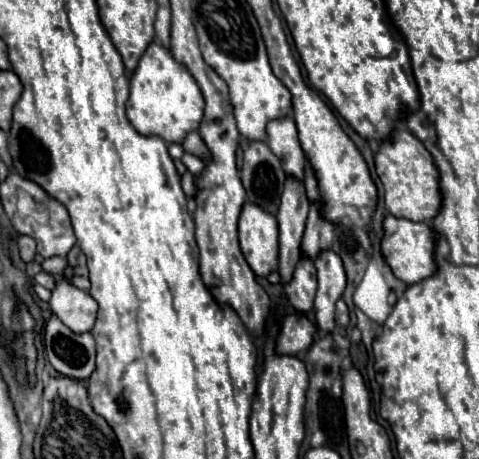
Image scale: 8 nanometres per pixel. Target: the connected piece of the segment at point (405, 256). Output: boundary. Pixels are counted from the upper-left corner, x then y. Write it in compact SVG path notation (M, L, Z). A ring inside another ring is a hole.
M386 215L384 219L384 239L382 239L382 253L388 261L388 265L392 267L394 275L398 279L402 279L404 283L412 285L418 283L430 275L436 273L438 265L436 265L436 233L432 231L432 227L428 223L414 223L410 219L402 219L402 217L394 217L394 215Z

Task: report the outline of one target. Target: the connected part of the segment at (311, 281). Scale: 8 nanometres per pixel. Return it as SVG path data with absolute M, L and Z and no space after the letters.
M300 259L290 283L284 285L290 305L298 313L310 313L316 295L316 269L310 259Z

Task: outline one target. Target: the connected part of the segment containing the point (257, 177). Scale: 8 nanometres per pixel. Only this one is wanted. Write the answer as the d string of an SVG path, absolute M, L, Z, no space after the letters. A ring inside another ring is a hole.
M258 141L246 145L240 179L250 203L258 205L270 215L278 213L286 175L282 171L280 159L270 151L266 143Z

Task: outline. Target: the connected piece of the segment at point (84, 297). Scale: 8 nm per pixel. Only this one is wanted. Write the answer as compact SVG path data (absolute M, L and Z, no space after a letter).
M60 279L56 283L50 299L50 309L74 333L92 331L98 313L96 301L86 291L74 287L68 279Z

